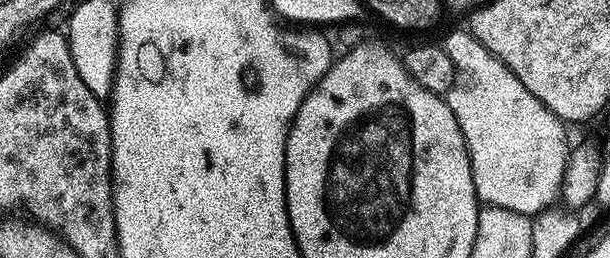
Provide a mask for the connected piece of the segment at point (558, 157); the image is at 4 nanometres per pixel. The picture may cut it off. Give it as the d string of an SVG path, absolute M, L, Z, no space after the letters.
M462 29L452 30L444 40L456 74L454 86L444 96L466 140L472 183L479 202L527 215L549 210L559 198L566 167L567 126L508 71L503 61L493 57L473 33Z

